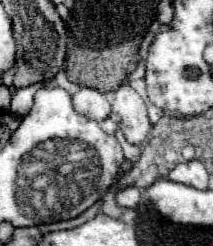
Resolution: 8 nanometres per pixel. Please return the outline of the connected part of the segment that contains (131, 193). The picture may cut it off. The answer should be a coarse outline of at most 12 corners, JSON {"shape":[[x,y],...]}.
{"shape":[[127,187],[117,193],[117,205],[135,209],[141,201],[141,191]]}

